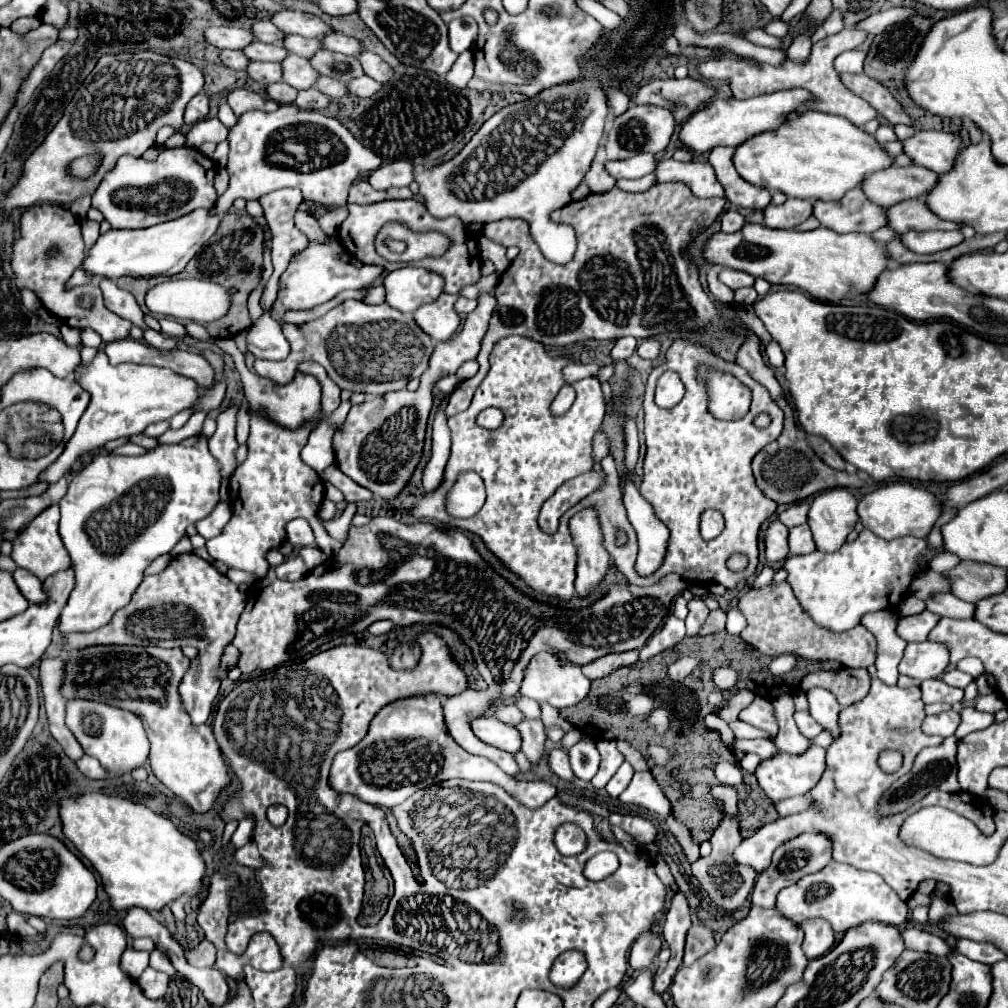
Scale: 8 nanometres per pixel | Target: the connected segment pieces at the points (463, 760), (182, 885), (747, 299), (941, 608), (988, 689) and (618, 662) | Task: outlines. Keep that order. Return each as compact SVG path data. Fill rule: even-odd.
M438 695L400 699L386 705L372 719L368 735L356 747L334 757L328 783L336 793L350 793L372 805L394 807L404 803L412 793L454 777L468 781L490 781L494 785L500 785L510 795L514 795L516 801L530 809L542 807L556 795L556 787L548 781L510 777L494 761L476 757L458 747L444 725L442 701ZM410 741L416 741L416 745L410 747Z
M84 795L76 803L66 799L60 815L64 835L100 873L112 909L142 907L162 911L178 897L200 897L206 863L198 851L198 843L180 833L168 817L112 795Z
M746 287L746 289L738 289L738 291L734 291L736 293L736 297L734 297L734 301L736 303L754 303L756 301L756 291L754 291L754 287Z
M934 595L926 601L926 609L932 613L938 613L940 617L952 617L952 619L972 619L976 613L976 605L966 603L958 599L956 595Z
M982 673L978 679L976 679L976 685L978 685L978 695L986 695L986 693L992 693L996 691L996 679L988 673Z
M626 651L622 655L606 655L602 659L596 659L596 663L588 663L586 667L582 667L582 673L594 681L594 679L602 679L606 675L610 675L612 671L620 669L620 667L628 667L634 665L638 661L638 651Z

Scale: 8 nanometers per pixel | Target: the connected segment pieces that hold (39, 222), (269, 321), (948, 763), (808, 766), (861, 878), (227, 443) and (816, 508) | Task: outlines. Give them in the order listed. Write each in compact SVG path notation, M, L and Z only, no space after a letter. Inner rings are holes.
M40 203L24 211L20 223L20 239L14 243L12 251L12 269L16 275L18 287L28 287L38 293L44 307L62 319L62 323L76 329L94 329L104 343L120 341L130 335L132 323L118 317L106 309L102 301L102 291L98 285L80 285L74 289L64 289L64 283L74 273L74 269L84 259L84 241L80 233L80 221L62 205ZM50 247L58 247L56 255L48 255Z
M264 311L262 317L250 327L246 343L248 343L248 351L256 359L282 361L290 353L288 341L282 335L282 327L272 319L270 311Z
M946 737L938 747L928 747L920 751L920 755L914 761L914 767L910 773L900 777L878 801L878 815L894 815L900 811L906 811L914 803L918 803L924 795L930 791L946 791L946 793L956 793L960 789L958 779L956 779L956 737Z
M814 743L804 755L776 755L776 759L762 761L756 769L756 779L772 803L788 797L806 795L822 777L826 769L824 749Z
M830 861L824 869L814 875L802 877L798 883L782 889L778 893L776 909L792 919L794 923L802 923L804 919L826 919L836 933L844 933L850 927L856 927L866 921L880 921L886 925L902 925L908 917L908 907L898 895L886 885L880 875L870 871L854 869L852 865L842 865Z
M230 407L230 409L222 411L222 413L218 415L218 429L216 429L216 433L208 439L210 453L212 453L214 459L218 461L218 465L220 465L220 475L222 475L224 479L232 477L234 469L238 467L238 463L236 463L238 443L236 443L236 437L234 437L236 413L238 413L238 407Z
M828 489L828 491L822 491L822 493L818 493L814 497L812 509L808 513L808 525L810 525L812 535L816 539L818 551L832 553L832 551L842 547L842 543L846 541L848 533L860 521L858 513L856 513L856 507L858 507L858 499L848 489Z

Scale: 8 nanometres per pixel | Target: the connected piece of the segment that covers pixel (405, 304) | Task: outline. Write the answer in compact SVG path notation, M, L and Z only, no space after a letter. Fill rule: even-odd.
M402 267L386 275L386 303L404 313L414 313L420 305L440 297L444 279L422 267Z

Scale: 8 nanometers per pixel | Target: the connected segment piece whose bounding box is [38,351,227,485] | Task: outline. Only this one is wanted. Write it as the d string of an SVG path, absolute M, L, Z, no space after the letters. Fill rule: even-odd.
M98 351L98 355L88 367L78 367L76 375L80 377L78 383L90 393L90 405L84 411L76 433L66 443L62 455L40 473L38 481L46 481L48 485L54 485L58 479L62 479L82 455L100 451L102 445L106 445L108 441L142 433L148 425L166 421L184 409L204 411L204 413L220 409L227 388L225 381L204 387L198 385L194 379L178 375L170 369L160 369L150 365L122 363L114 367L108 363L104 351Z

